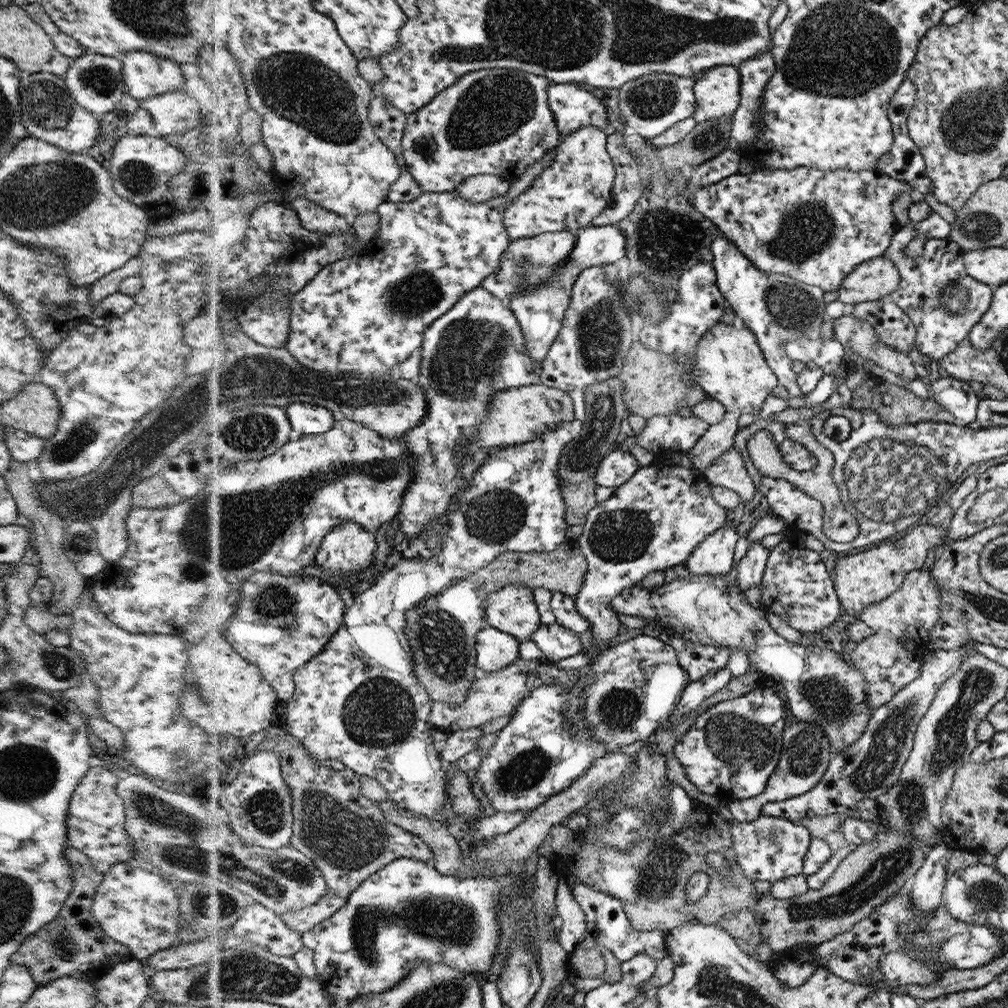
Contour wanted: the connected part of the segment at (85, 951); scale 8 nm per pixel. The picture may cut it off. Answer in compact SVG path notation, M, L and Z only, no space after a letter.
M68 842L65 846L65 858L73 872L71 878L73 889L64 907L53 921L26 937L11 958L12 963L26 966L38 985L48 984L64 976L89 978L98 982L115 964L133 959L133 955L130 956L130 949L121 942L111 939L91 912L94 895L105 874L99 873L90 858Z

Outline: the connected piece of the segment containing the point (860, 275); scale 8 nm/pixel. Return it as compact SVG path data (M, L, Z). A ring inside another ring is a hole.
M882 256L858 265L844 280L844 286L838 290L838 300L844 304L858 305L871 301L878 301L889 297L901 285L901 275L898 267L890 259Z

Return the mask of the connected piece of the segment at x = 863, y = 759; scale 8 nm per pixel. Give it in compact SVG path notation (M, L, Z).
M966 647L948 650L932 649L921 663L921 674L904 689L896 693L893 700L874 710L869 726L854 744L840 754L832 756L829 768L818 785L809 793L779 802L768 802L762 806L760 815L796 822L814 816L844 814L855 817L858 803L864 799L881 800L888 790L897 785L909 754L919 722L931 708L939 689L965 662Z

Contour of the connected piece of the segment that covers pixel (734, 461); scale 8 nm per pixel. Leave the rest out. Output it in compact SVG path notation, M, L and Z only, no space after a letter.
M732 446L704 472L712 486L723 486L740 495L745 504L756 494L752 477L748 474L745 462L738 448Z

